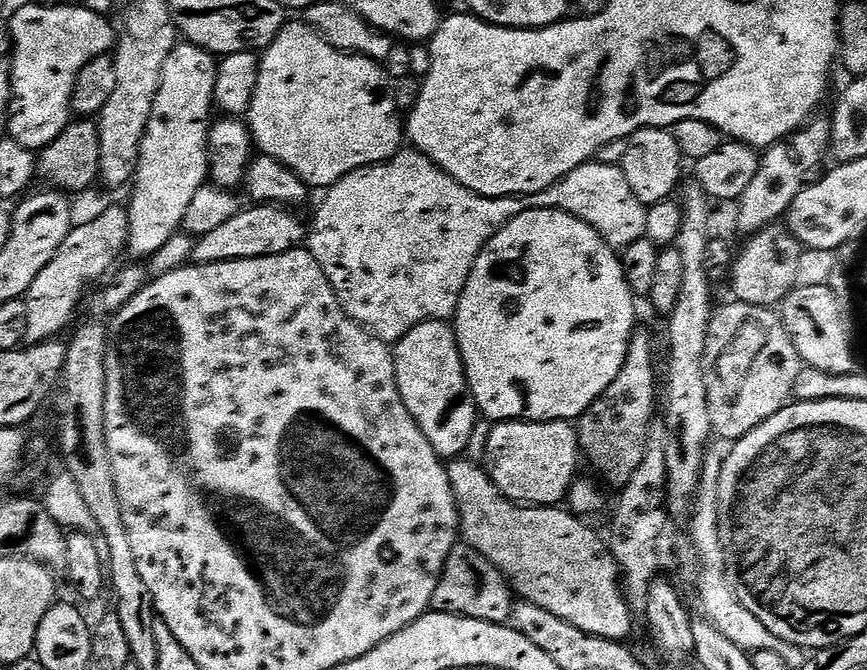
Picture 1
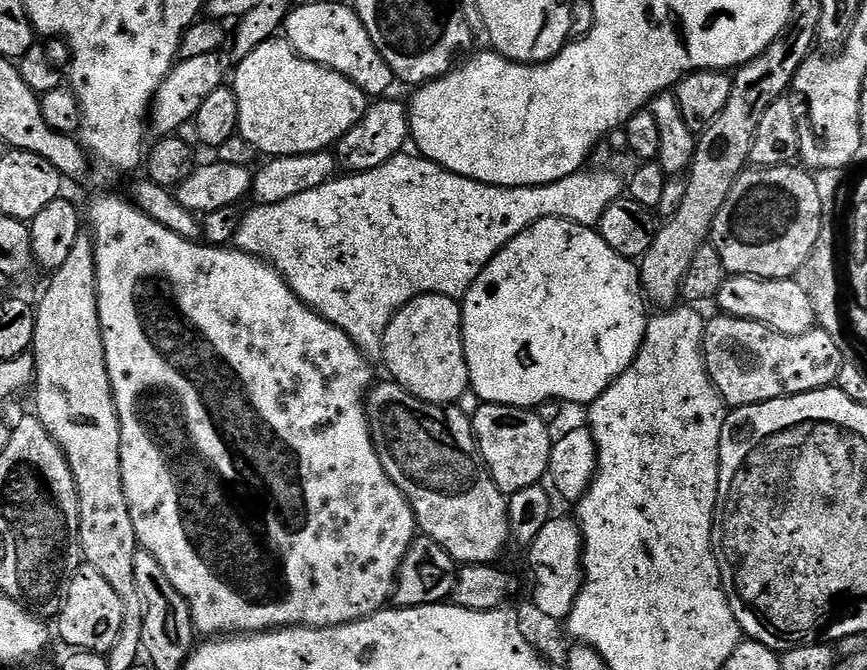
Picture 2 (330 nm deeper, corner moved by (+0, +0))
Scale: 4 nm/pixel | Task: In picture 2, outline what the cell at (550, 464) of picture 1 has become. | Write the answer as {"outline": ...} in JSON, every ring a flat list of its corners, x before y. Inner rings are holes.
{"outline":[[481,403,479,407,476,416,474,412,471,417,472,431,476,434,476,444,498,490,511,494,541,483,549,475,553,446,545,417,540,417,536,410,511,408,505,404]]}

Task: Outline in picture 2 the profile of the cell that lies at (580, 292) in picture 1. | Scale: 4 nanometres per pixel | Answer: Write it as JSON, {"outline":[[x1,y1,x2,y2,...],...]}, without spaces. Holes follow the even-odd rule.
{"outline":[[542,218,538,222,534,222,526,230,522,230,518,233,518,235,515,236,513,240,508,243,508,245,506,245,505,248,492,259,491,262,487,264,487,266,485,266,482,270,482,274,478,274,478,278,470,286,468,293,462,297,462,315,464,318,464,357,468,363,468,383,471,391,473,393,476,391,477,394,481,396,479,399,486,404,505,404,511,408,526,408,529,410,540,406,536,404,546,403,547,400,554,400,553,402,576,402,584,405,592,404,600,397,600,395,602,395,603,392,606,391,607,388,609,388,611,384,615,382,616,379,618,379,619,376,621,376,622,373,627,370,628,367,632,365,634,358,639,354,640,347,644,341,644,335,648,329,648,321,650,319,650,312,647,312,647,310,644,309,644,304,646,305,646,297,640,287,639,267,637,267,633,261,627,260,622,254,618,254,614,250,610,250,610,246,606,246,606,242,602,239,602,237,600,237,599,231,597,231,596,228,587,228,578,222,570,222,569,220,563,220,562,218]]}

